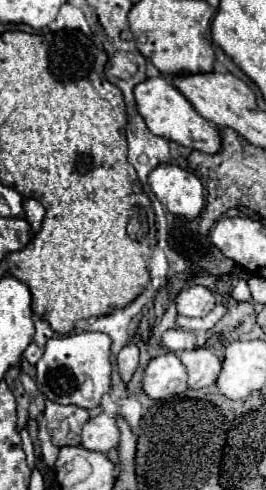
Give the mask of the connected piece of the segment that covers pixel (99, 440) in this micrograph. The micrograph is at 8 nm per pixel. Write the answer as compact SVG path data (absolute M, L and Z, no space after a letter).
M99 414L91 418L81 432L81 446L95 452L109 452L119 444L119 428L117 420L107 414Z

